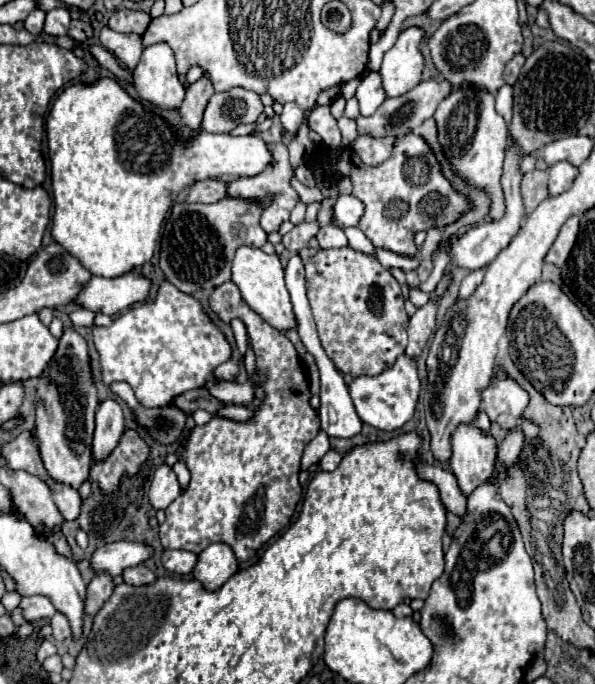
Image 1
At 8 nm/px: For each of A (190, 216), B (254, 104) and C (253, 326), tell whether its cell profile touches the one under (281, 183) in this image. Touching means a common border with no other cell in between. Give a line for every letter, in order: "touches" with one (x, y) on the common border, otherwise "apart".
A: touches (254, 202)
B: apart
C: apart

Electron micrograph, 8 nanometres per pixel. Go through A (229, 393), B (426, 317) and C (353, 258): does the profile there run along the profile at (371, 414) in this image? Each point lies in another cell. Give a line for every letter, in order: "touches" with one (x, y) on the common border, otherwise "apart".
A: apart
B: touches (409, 357)
C: touches (383, 370)

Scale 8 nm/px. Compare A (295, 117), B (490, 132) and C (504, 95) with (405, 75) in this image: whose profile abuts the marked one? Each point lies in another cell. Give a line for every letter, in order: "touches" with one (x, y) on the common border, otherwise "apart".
A: apart
B: apart
C: apart

